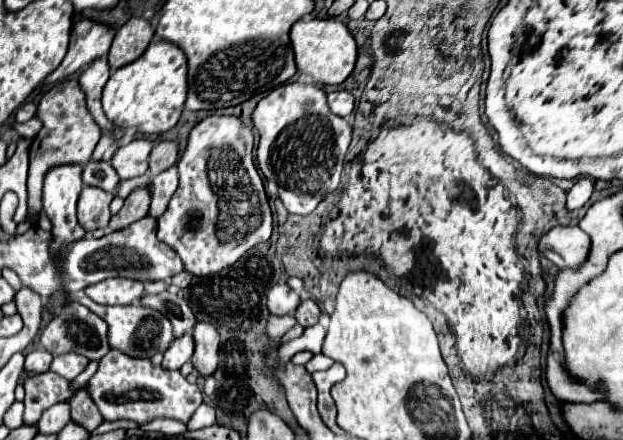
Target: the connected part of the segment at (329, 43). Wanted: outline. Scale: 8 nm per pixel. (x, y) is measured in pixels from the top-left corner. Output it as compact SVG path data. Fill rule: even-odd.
M299 19L291 27L291 47L295 53L297 69L313 81L323 85L339 85L343 83L349 73L353 71L355 59L357 59L357 45L349 29L335 19Z

